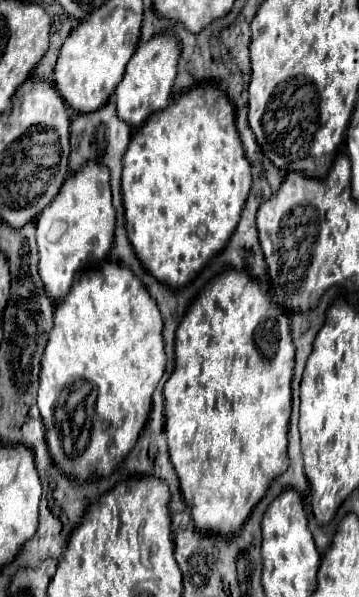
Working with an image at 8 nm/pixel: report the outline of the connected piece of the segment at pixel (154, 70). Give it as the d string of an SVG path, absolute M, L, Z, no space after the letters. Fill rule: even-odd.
M159 36L151 38L151 42L139 44L133 58L127 64L123 80L115 88L117 98L117 116L127 122L131 128L139 128L147 118L163 108L167 108L171 100L171 88L177 74L177 58L179 58L179 42L175 36Z

